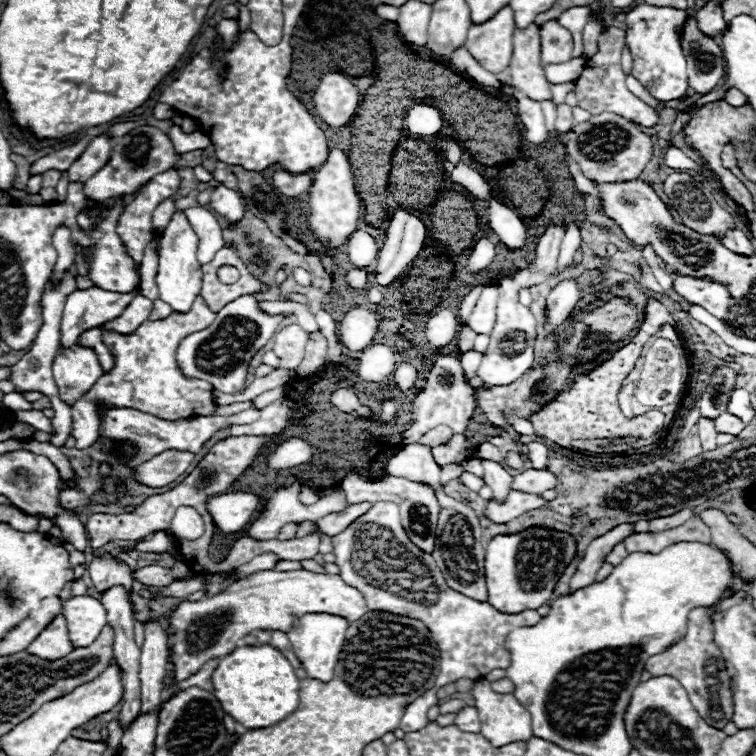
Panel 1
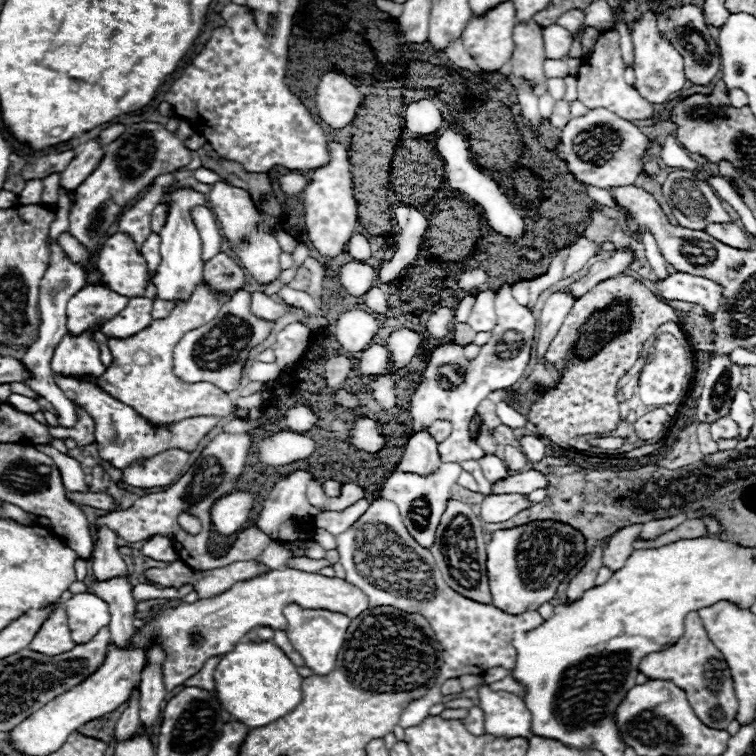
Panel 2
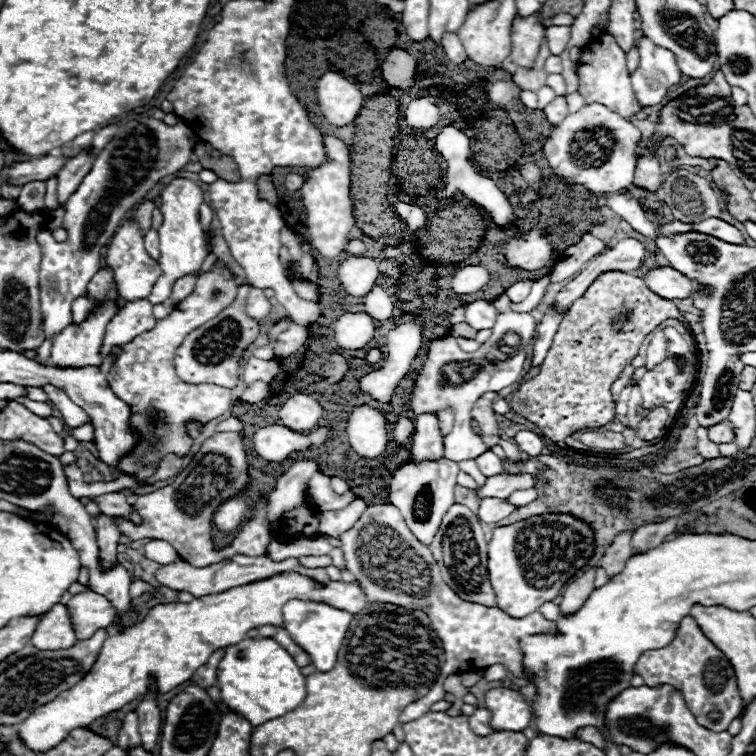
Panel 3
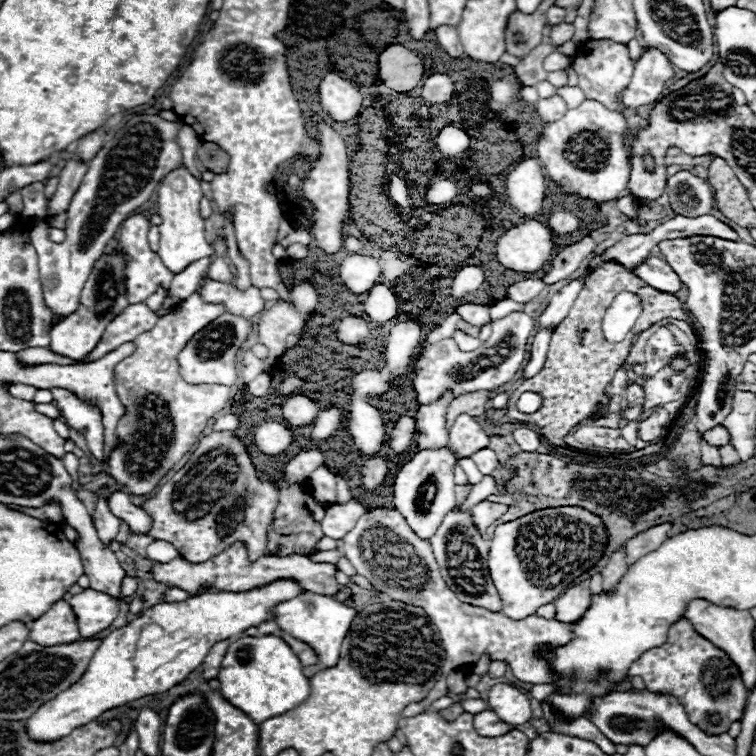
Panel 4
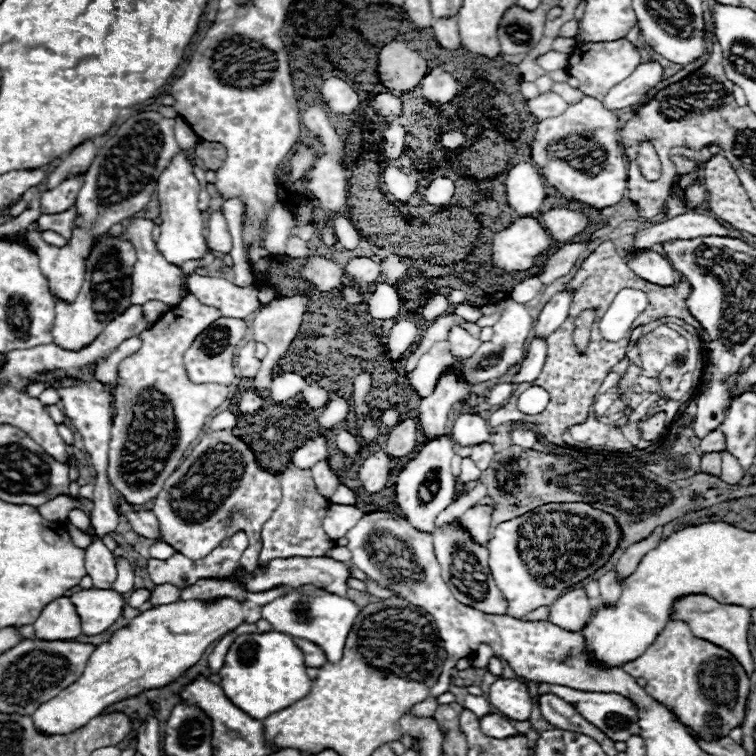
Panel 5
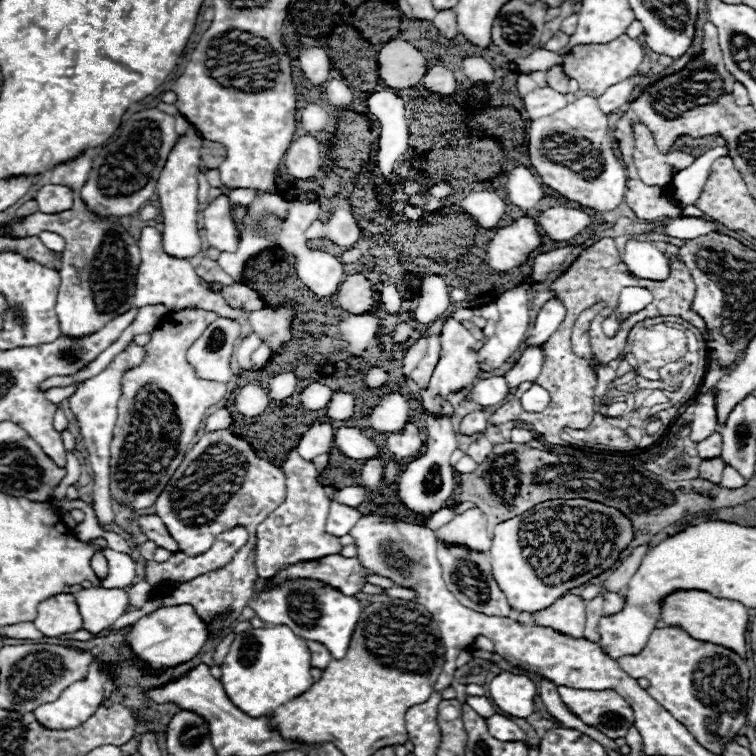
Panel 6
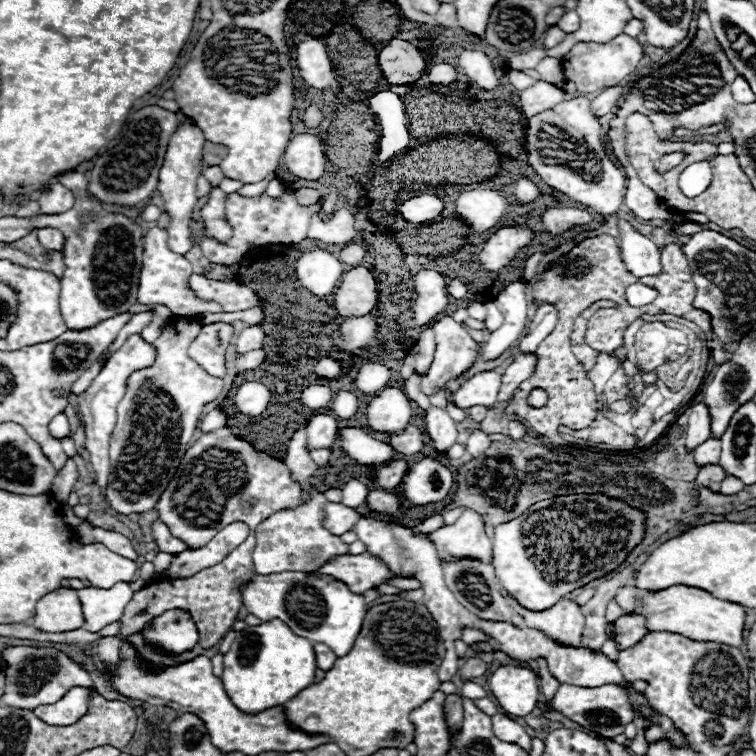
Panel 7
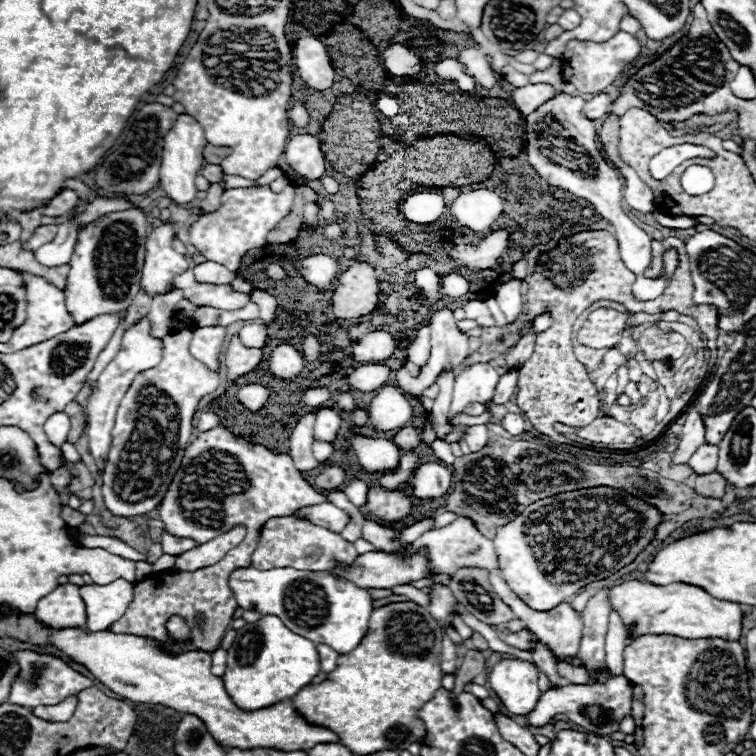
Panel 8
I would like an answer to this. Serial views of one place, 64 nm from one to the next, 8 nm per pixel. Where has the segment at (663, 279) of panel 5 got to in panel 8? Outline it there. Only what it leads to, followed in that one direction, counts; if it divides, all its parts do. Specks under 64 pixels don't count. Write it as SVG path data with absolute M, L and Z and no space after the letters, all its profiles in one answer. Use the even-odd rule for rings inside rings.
M558 92L554 98L538 106L532 114L526 116L526 154L532 168L548 180L548 184L564 188L578 198L588 200L594 210L616 226L616 240L620 244L620 256L624 264L638 276L644 274L644 268L650 264L650 236L634 226L630 216L622 208L622 178L616 168L612 168L596 146L596 126L592 120L580 114L584 106L582 98ZM554 122L562 128L554 130Z

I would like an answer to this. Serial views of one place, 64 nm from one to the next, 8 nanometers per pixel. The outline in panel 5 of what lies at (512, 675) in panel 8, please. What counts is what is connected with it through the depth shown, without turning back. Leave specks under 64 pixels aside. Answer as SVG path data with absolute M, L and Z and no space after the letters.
M498 678L488 690L490 704L504 716L514 720L528 720L532 712L532 696L524 682Z

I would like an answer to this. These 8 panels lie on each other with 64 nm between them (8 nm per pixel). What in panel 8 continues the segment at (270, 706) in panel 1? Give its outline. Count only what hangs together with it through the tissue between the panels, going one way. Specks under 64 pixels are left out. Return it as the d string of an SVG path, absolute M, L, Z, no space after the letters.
M268 614L258 622L248 622L244 628L236 630L236 638L228 648L222 680L236 706L244 710L260 710L296 696L318 672L320 658L316 644L288 630L278 616Z

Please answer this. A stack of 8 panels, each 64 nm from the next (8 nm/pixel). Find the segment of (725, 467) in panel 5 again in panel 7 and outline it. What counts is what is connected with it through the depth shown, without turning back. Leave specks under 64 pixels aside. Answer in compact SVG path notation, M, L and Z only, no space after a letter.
M726 476L722 480L722 494L726 494L726 496L732 496L732 494L740 492L742 488L744 488L744 484L738 478L734 478L734 476Z

